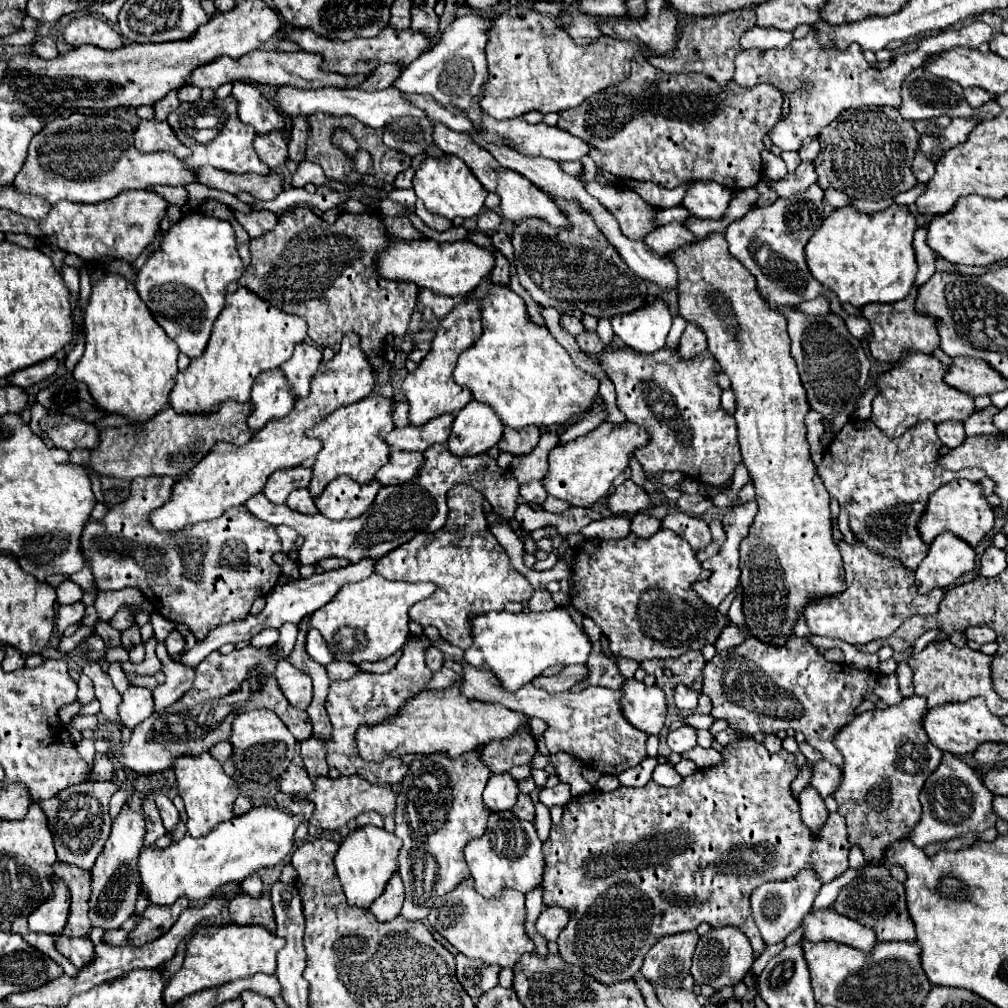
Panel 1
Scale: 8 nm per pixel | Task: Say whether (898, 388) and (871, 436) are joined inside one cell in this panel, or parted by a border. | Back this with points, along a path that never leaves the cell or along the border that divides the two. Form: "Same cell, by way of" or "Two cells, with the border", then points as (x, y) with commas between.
Two cells, with the border (872, 418), (876, 428), (879, 428), (886, 436), (893, 439), (899, 439), (900, 436), (903, 436), (907, 431), (911, 431), (919, 423), (924, 423)

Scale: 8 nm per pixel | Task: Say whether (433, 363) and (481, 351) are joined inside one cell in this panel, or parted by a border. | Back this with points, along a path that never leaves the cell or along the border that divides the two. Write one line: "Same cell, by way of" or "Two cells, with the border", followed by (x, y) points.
Two cells, with the border (465, 298), (477, 299), (481, 303), (482, 331), (478, 341), (469, 350), (460, 354), (453, 377), (459, 385), (469, 388), (473, 399)

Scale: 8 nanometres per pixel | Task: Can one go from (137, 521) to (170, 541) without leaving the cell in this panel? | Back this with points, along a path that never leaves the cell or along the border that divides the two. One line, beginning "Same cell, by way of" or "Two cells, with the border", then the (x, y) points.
Same cell, by way of (166, 542)

